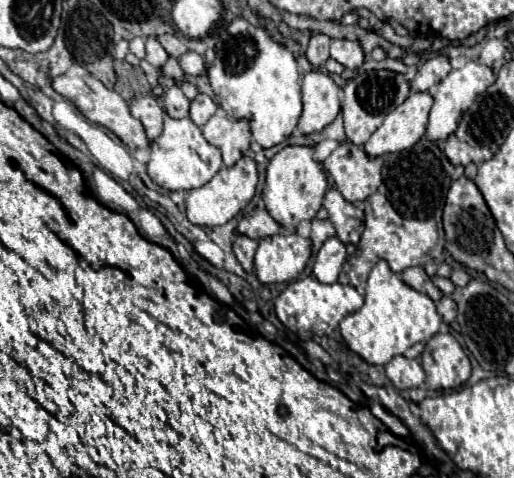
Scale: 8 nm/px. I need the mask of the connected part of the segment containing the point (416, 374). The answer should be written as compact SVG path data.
M394 356L386 364L386 376L400 390L418 388L418 386L424 384L424 378L426 378L420 362L418 360L408 360L404 356Z

